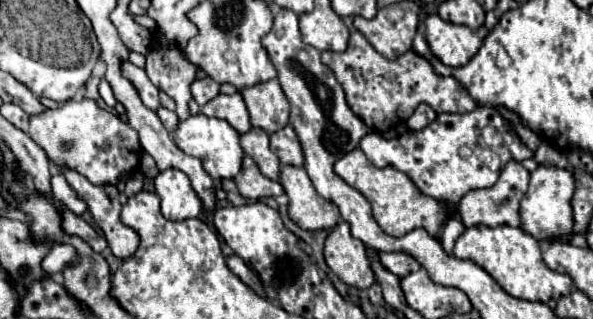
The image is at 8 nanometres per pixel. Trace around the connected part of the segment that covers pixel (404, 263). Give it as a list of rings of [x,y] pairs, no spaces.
[[[383,252],[383,254],[379,254],[379,262],[383,264],[383,268],[387,268],[391,274],[395,274],[399,278],[405,278],[407,274],[417,272],[421,268],[413,256],[403,254],[403,252],[389,252],[389,254]]]

